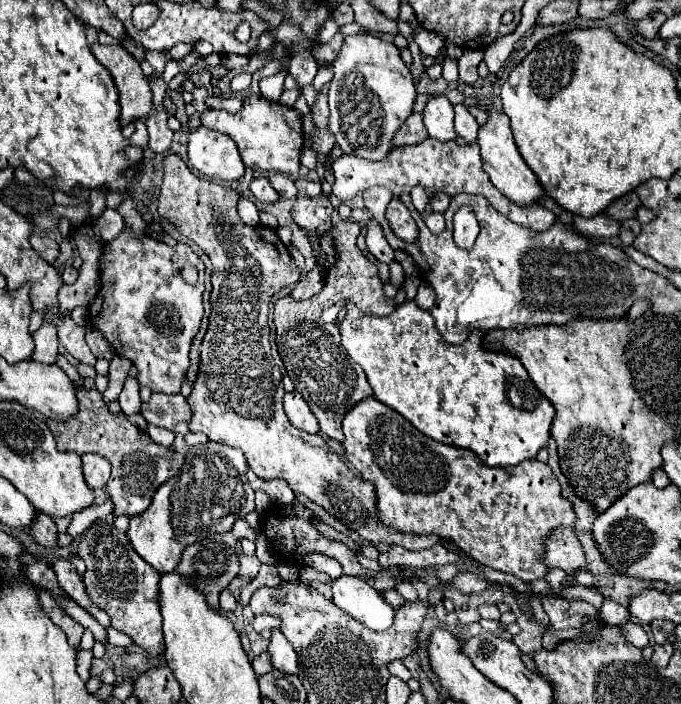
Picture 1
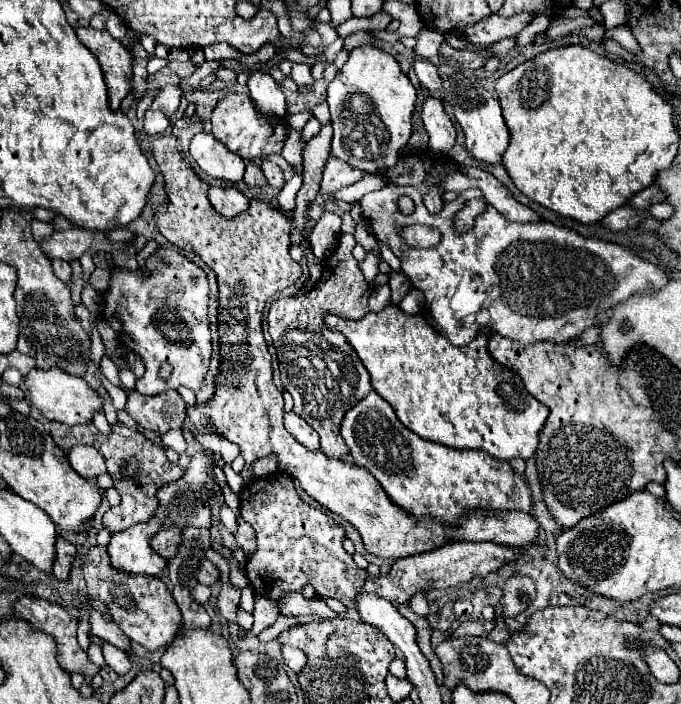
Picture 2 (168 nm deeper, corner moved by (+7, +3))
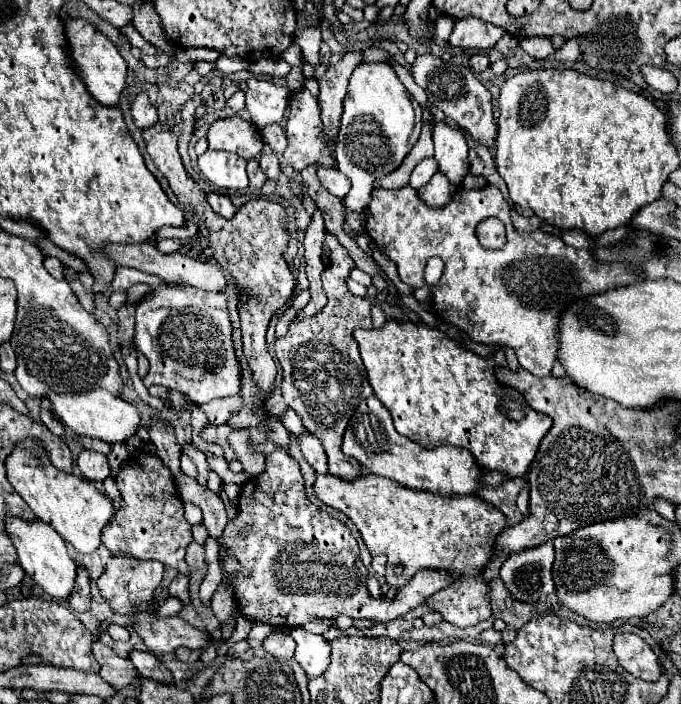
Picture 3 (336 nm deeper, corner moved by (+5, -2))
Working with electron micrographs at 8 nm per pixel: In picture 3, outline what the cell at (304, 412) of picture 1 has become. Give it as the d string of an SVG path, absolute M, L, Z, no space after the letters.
M305 431L301 435L297 435L297 443L301 447L301 453L305 455L307 463L317 471L317 473L327 473L327 455L323 451L323 445L319 443L319 439Z

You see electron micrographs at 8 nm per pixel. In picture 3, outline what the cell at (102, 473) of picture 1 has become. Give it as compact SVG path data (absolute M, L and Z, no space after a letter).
M83 449L77 457L77 467L81 469L83 477L93 481L93 483L101 483L109 477L109 463L107 463L107 457L97 453L97 451L89 451L89 449Z

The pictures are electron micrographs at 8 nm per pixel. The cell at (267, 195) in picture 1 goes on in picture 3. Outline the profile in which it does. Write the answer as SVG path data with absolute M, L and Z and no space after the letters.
M255 159L249 161L249 165L247 165L247 173L249 173L249 187L251 187L251 189L259 189L259 187L267 181L265 173L261 171L261 167L259 167L259 163L257 163Z

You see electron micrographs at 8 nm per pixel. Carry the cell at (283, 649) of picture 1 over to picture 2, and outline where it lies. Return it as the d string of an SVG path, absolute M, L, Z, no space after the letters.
M283 646L283 658L285 658L285 664L295 672L301 672L301 668L307 662L305 652L299 648L293 648L293 646Z

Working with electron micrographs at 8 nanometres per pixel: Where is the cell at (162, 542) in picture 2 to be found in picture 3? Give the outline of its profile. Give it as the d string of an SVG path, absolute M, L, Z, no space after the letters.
M137 451L131 455L129 463L121 467L121 475L115 479L123 503L115 511L109 525L103 529L103 545L111 553L127 553L137 559L155 559L163 565L179 569L179 573L189 578L189 567L185 563L185 551L193 541L191 525L183 517L183 501L177 495L173 473L163 461L149 453Z

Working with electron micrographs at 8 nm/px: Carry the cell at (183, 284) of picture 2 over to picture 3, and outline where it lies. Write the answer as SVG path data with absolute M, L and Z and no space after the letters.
M167 283L157 289L151 289L145 295L145 299L137 303L133 345L151 363L147 377L143 379L145 387L163 385L167 389L177 389L197 405L209 403L211 399L217 397L231 397L239 393L239 365L233 353L231 323L229 323L227 301L223 293L203 291L199 287L177 285L177 283Z

